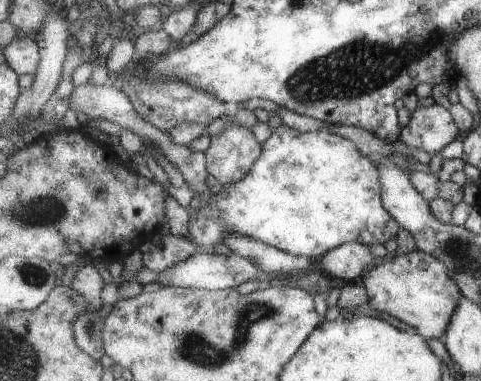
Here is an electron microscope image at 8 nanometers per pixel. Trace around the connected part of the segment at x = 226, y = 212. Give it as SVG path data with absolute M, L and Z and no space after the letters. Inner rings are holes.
M282 124L278 125L263 144L262 156L258 158L258 162L254 164L253 169L250 170L250 174L248 174L246 178L240 179L240 182L229 185L228 188L226 188L226 192L216 194L216 196L212 198L210 204L199 206L198 210L196 216L192 216L191 218L187 238L189 242L191 241L202 251L207 252L214 250L216 246L220 246L220 244L224 243L224 240L226 240L228 236L232 236L232 234L244 234L244 236L256 238L256 240L260 240L260 242L264 242L280 250L296 254L296 256L306 256L306 258L318 260L319 257L328 254L330 250L337 249L339 246L345 244L386 244L390 238L395 237L397 239L398 233L400 232L400 224L398 224L398 221L390 214L382 198L381 171L378 170L377 163L375 163L373 159L362 154L361 150L358 150L358 147L352 140L344 138L339 134L334 134L328 129L302 133L288 126Z

